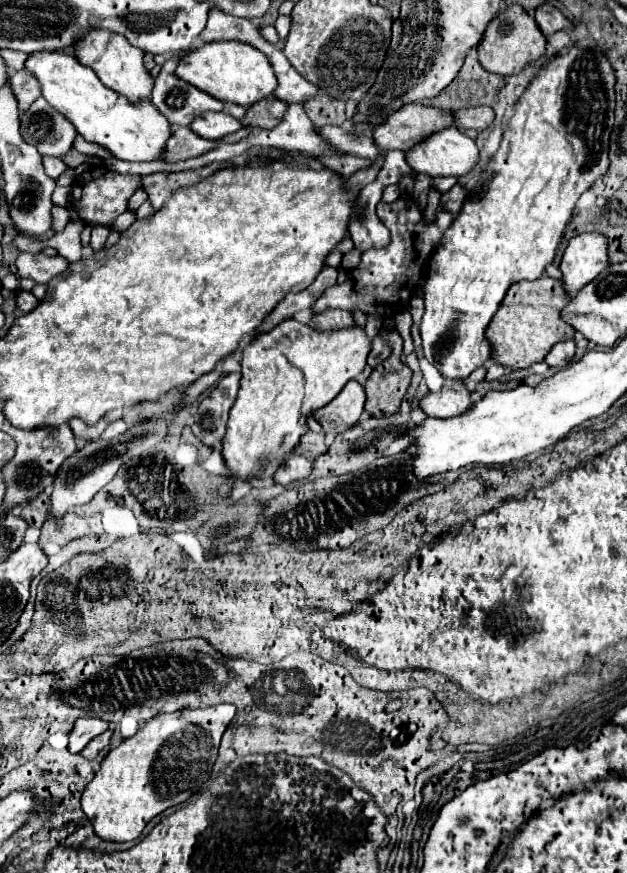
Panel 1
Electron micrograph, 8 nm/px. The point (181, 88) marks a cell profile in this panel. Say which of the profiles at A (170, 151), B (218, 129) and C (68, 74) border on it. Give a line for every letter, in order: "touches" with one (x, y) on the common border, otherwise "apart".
A: touches (181, 126)
B: touches (205, 112)
C: touches (162, 114)

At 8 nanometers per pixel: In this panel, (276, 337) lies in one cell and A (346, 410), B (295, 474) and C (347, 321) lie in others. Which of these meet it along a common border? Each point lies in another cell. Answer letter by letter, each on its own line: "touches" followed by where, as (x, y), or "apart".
A: touches (334, 396)
B: touches (281, 465)
C: touches (330, 330)

